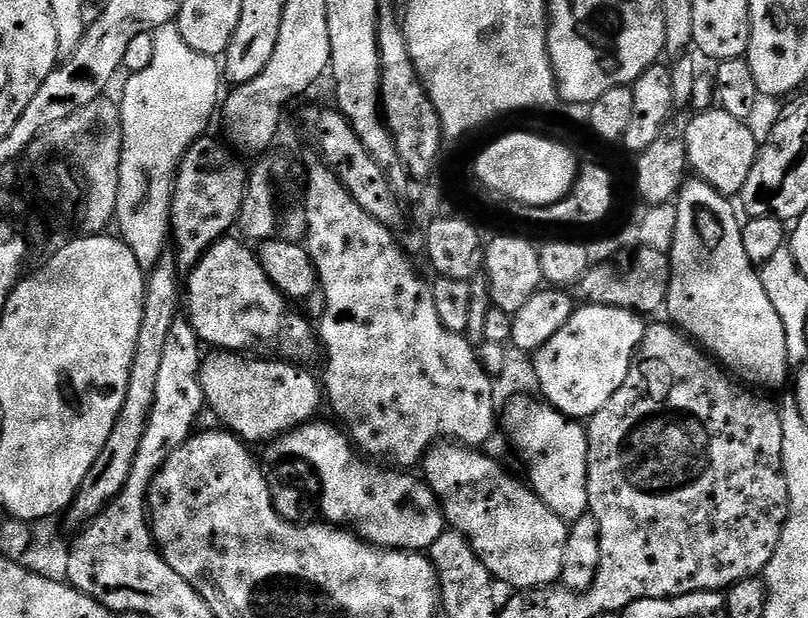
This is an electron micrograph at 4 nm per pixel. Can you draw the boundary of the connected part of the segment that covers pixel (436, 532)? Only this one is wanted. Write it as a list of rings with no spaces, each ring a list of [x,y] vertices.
[[[313,422],[304,424],[301,428],[296,428],[292,432],[287,432],[281,436],[279,440],[275,441],[274,448],[276,448],[276,456],[280,458],[295,458],[298,460],[305,460],[306,463],[314,469],[320,479],[320,512],[323,519],[333,526],[347,526],[351,531],[355,532],[361,540],[366,540],[370,544],[375,544],[378,548],[387,548],[398,552],[424,552],[431,548],[432,544],[437,538],[446,531],[446,521],[444,519],[444,511],[440,508],[440,501],[428,487],[427,483],[419,475],[409,474],[404,470],[393,470],[388,466],[381,466],[379,463],[373,462],[371,459],[365,458],[354,447],[351,439],[335,423],[320,424],[321,422]]]

